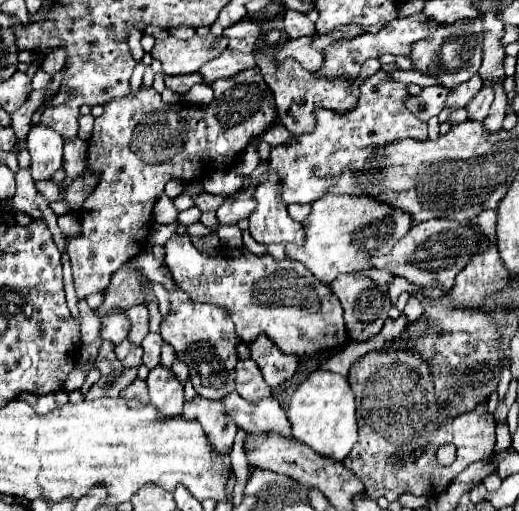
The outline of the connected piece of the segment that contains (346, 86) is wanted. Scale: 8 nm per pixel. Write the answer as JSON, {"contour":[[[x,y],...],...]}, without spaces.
{"contour":[[[265,42],[257,44],[255,62],[257,62],[257,68],[261,70],[267,86],[275,94],[279,122],[285,124],[285,128],[291,134],[305,134],[305,132],[311,132],[315,128],[313,108],[317,108],[317,104],[323,106],[323,108],[335,110],[335,112],[347,112],[349,108],[353,108],[357,104],[357,98],[359,98],[359,84],[365,78],[373,76],[381,68],[379,60],[371,58],[361,66],[361,72],[359,72],[357,80],[321,80],[321,76],[317,76],[317,72],[309,72],[309,70],[301,68],[301,64],[297,64],[297,60],[293,60],[293,58],[283,60],[279,64],[277,58],[275,58],[275,48],[271,48]]]}

